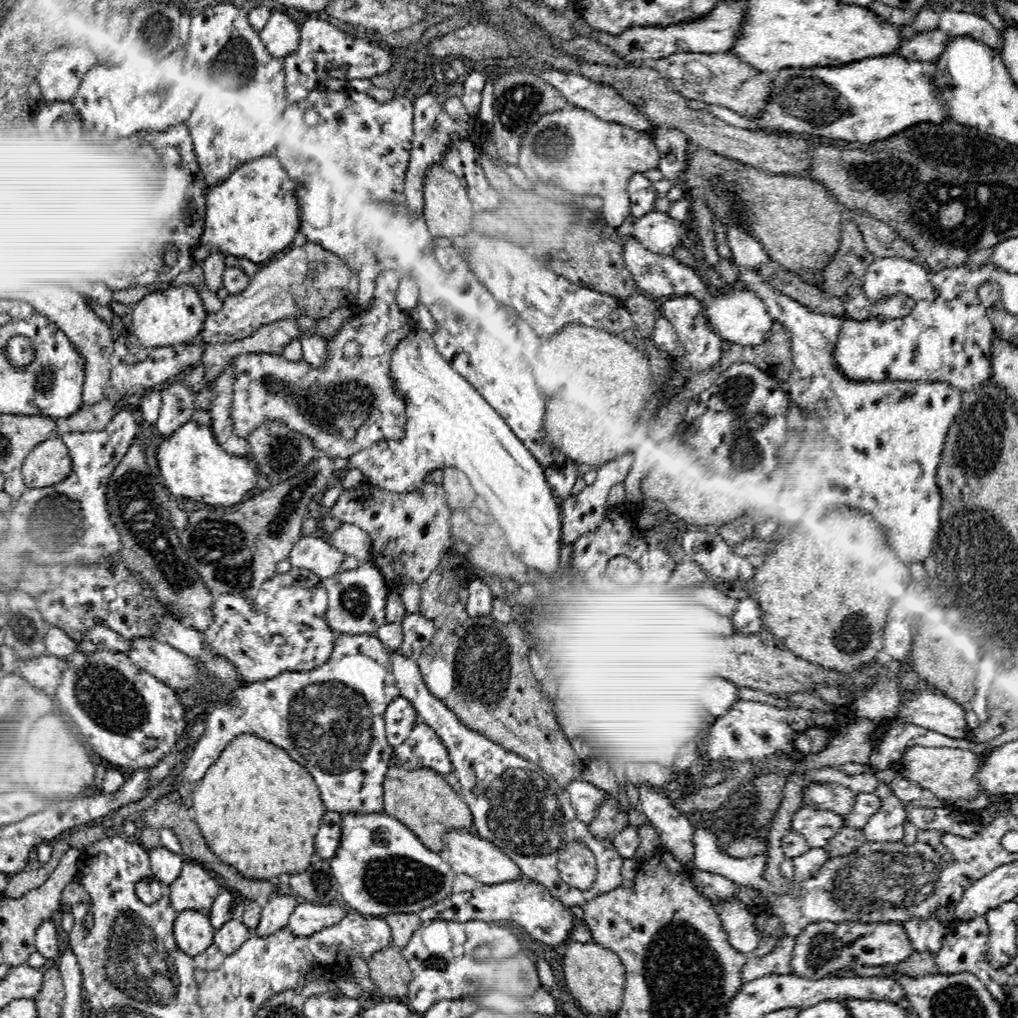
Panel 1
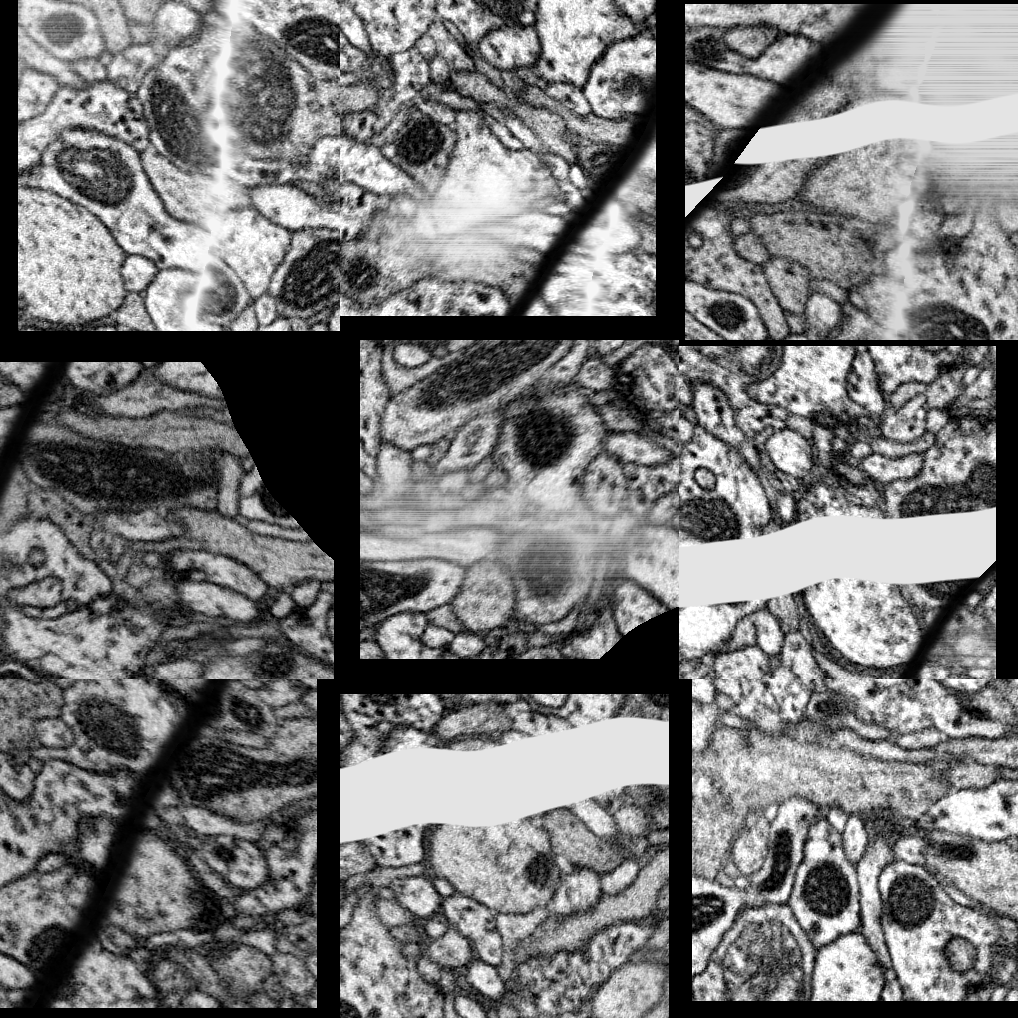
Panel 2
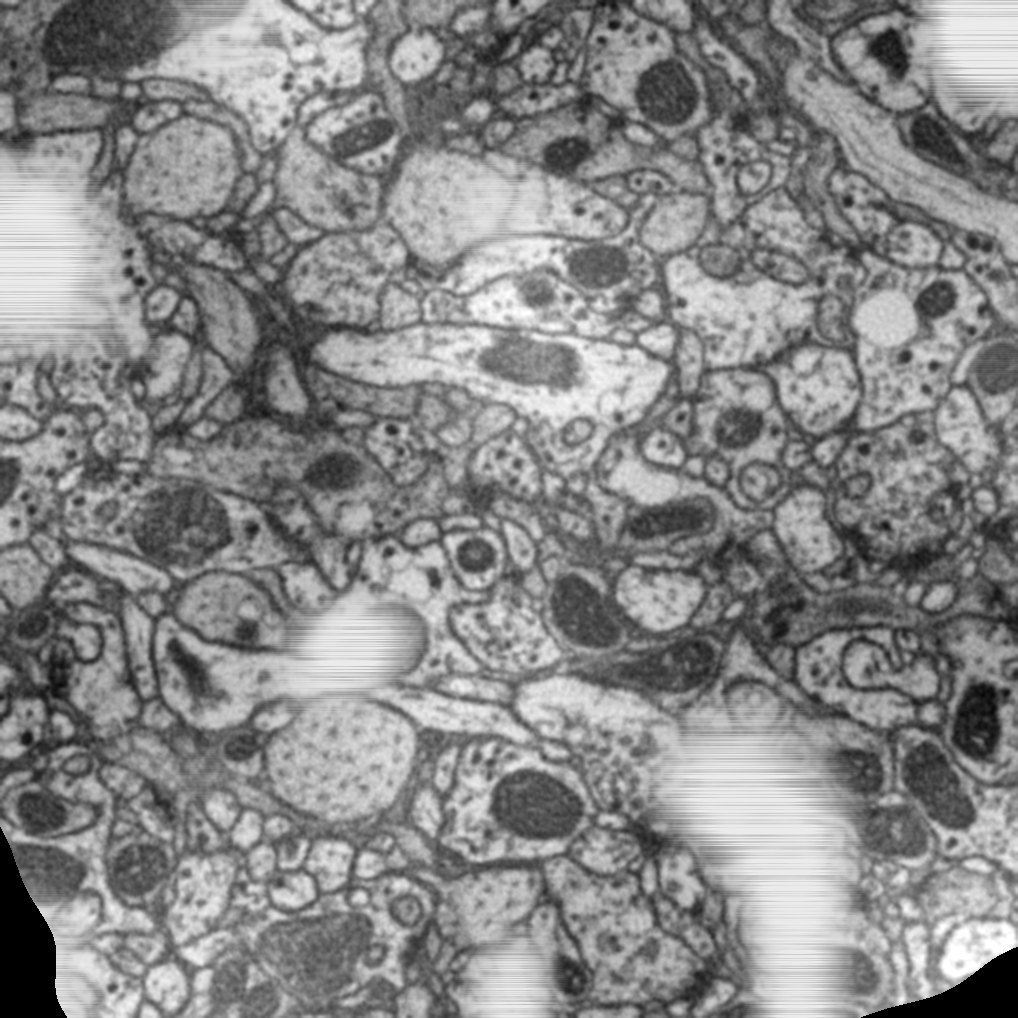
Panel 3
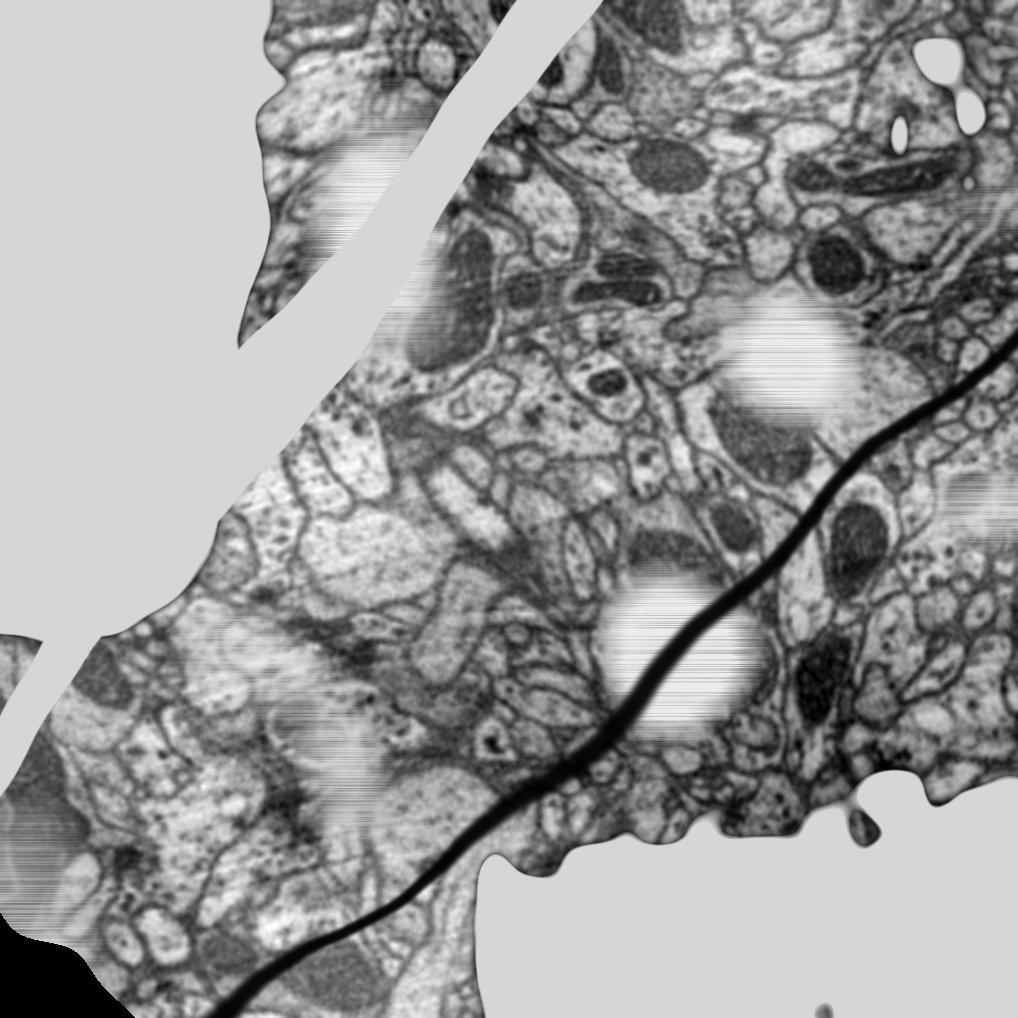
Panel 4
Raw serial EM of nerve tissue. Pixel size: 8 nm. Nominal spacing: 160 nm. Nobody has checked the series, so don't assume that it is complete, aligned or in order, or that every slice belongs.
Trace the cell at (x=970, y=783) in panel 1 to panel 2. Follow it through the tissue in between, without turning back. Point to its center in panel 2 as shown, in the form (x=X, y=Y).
(x=627, y=997)

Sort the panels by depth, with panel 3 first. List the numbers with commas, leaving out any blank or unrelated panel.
3, 1, 4, 2

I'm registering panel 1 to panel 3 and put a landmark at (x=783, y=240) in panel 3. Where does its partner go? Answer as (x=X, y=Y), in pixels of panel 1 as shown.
(x=378, y=138)

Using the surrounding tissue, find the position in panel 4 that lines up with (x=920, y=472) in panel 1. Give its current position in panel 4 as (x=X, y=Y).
(x=283, y=901)

